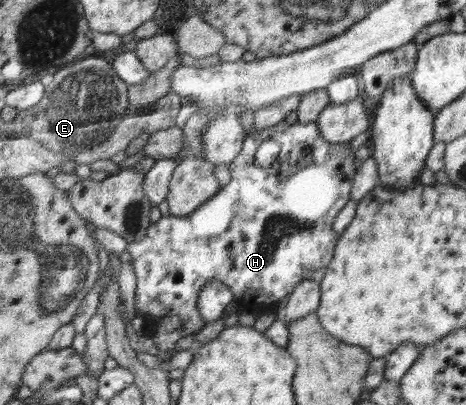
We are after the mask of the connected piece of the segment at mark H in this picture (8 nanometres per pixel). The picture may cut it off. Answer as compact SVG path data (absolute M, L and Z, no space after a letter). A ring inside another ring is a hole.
M289 119L279 122L276 126L264 128L259 132L255 132L246 136L242 145L242 150L237 158L230 163L231 182L221 187L218 194L215 194L210 200L204 203L197 210L184 217L176 217L169 215L161 217L158 221L151 223L151 226L146 230L146 235L143 240L139 242L128 243L128 250L131 254L130 264L133 267L133 272L136 275L136 299L135 308L138 316L144 318L144 334L153 340L153 344L157 346L161 352L171 352L175 350L177 340L189 336L189 334L196 334L205 324L199 324L200 312L197 310L196 302L199 291L206 285L210 279L219 279L225 286L231 289L234 294L234 304L237 304L244 310L251 312L257 318L263 314L273 312L277 308L277 304L285 295L290 295L297 285L300 284L303 274L309 270L326 269L329 262L333 259L335 254L335 247L338 237L334 235L332 224L334 222L334 212L344 203L350 200L351 188L353 179L358 168L355 168L355 153L351 151L349 143L329 143L319 135L319 130L316 122L302 124L296 119L290 121ZM265 140L274 140L281 148L277 159L270 168L255 167L255 154L260 145Z

